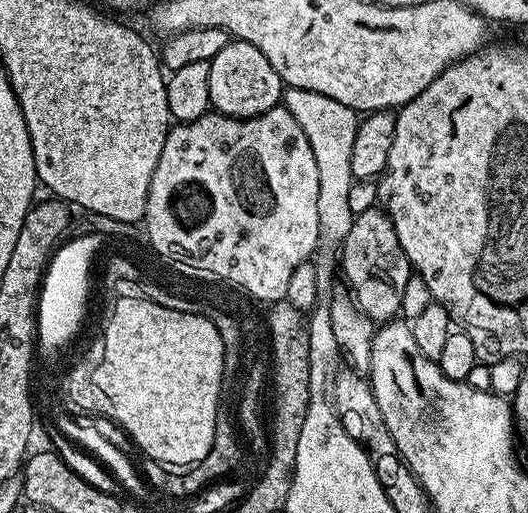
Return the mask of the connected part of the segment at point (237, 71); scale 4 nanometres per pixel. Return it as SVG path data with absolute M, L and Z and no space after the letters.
M233 38L209 62L210 104L219 114L249 119L266 113L281 102L286 85L274 73L274 65L254 45Z

